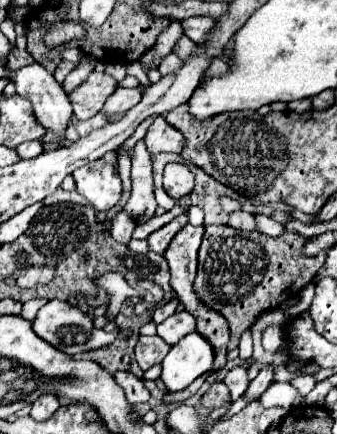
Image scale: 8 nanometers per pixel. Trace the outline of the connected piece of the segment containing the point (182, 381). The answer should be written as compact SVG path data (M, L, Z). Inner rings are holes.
M197 332L187 334L187 338L181 338L179 344L173 346L161 362L161 380L165 384L165 390L185 390L197 376L209 372L213 356L215 354L211 352L209 342Z

